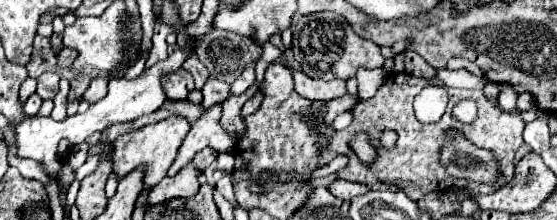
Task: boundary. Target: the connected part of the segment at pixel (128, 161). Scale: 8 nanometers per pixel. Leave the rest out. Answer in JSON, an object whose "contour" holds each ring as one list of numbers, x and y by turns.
{"contour":[[168,117,168,119,160,121,160,123,146,125,146,127,138,129,138,131,128,133,128,135,120,135,114,141,112,173,120,181,128,173,132,173,134,169,146,167,144,169,144,189,156,187,166,177,166,171,168,171,168,167,172,165,172,161,176,157,178,147,182,145,182,137,186,137,188,131,190,131,190,123,184,117]]}

